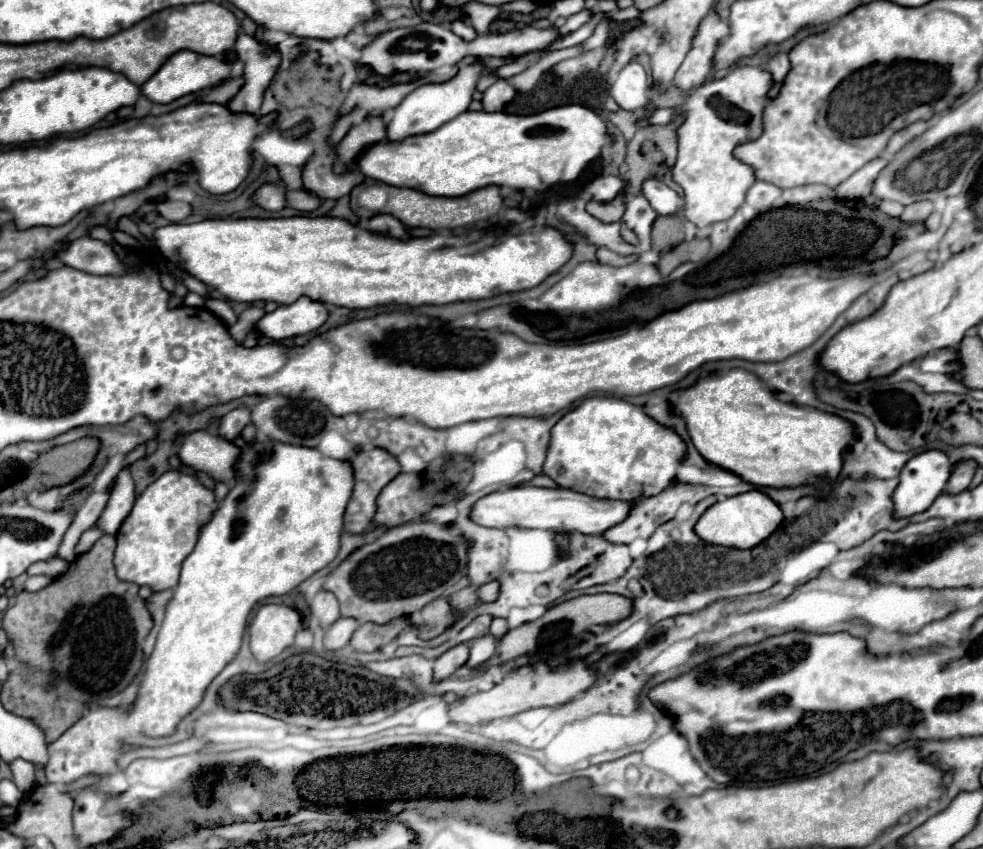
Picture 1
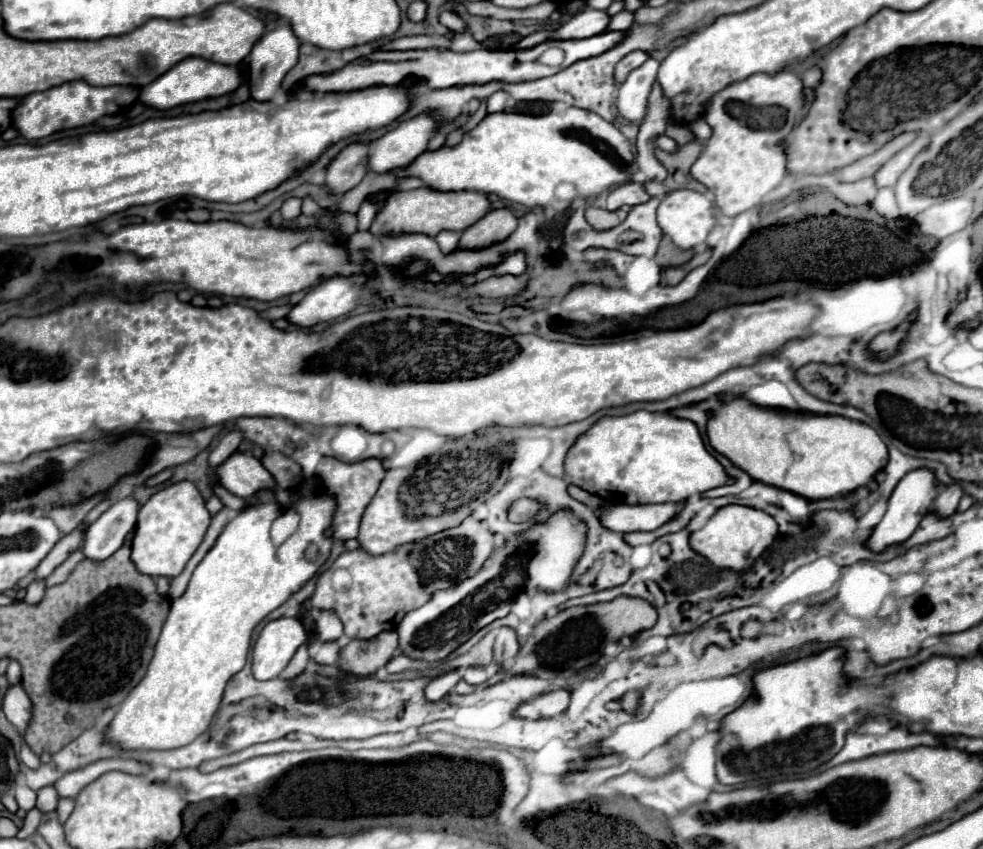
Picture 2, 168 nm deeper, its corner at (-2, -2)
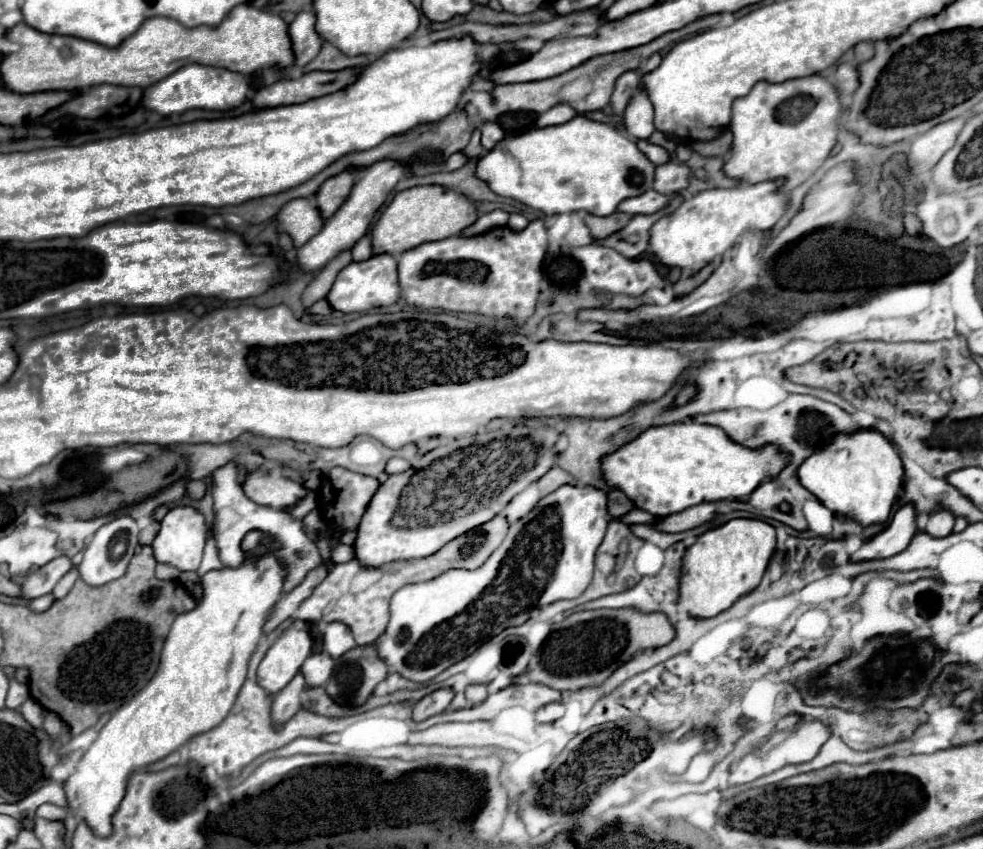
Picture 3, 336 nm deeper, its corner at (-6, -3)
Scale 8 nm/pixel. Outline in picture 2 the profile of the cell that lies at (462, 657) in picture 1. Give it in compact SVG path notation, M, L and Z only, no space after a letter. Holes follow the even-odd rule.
M448 671L448 673L438 675L438 677L432 679L432 681L428 683L428 687L424 689L424 697L426 697L426 701L434 703L434 701L442 699L444 695L452 693L452 691L454 691L454 685L456 685L458 681L460 681L460 677L458 677L456 671Z

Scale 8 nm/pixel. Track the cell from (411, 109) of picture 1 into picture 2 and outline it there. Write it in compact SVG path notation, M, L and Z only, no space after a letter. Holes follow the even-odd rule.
M410 119L400 123L396 129L392 129L384 137L368 145L368 169L372 173L388 173L388 171L394 171L396 167L406 167L418 155L424 153L432 135L434 135L434 127L430 127L430 119Z

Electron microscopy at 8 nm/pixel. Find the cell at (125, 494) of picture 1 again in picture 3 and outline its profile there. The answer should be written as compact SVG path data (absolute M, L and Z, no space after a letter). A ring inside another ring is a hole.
M120 514L114 520L110 520L108 524L104 524L88 542L86 550L84 550L84 560L78 566L80 570L80 578L90 584L90 586L102 586L106 582L112 582L120 576L124 576L126 566L130 562L130 558L134 556L134 548L138 544L138 524L130 514Z

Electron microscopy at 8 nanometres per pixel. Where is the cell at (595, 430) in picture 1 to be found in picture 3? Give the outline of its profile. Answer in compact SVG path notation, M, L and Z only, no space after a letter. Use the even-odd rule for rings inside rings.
M684 420L648 428L616 452L602 456L600 472L602 480L610 488L622 490L636 508L660 518L702 502L746 498L766 478L774 478L786 462L788 456L776 446L748 450L730 442L718 426Z

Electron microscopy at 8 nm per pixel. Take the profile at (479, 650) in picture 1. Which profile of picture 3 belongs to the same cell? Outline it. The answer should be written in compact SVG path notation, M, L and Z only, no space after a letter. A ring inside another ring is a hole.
M472 684L472 686L466 688L468 704L478 704L478 702L482 702L486 696L488 696L488 688L486 688L486 684Z

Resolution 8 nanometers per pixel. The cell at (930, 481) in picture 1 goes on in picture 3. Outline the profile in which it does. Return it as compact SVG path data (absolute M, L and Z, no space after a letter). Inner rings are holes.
M904 504L896 510L886 530L878 532L874 538L862 544L860 550L852 554L854 562L872 558L890 558L902 552L916 534L916 508L914 504Z

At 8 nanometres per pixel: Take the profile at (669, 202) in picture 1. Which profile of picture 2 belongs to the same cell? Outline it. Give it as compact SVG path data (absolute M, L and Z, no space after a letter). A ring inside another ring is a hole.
M672 191L668 193L660 207L658 207L658 227L662 229L662 235L666 235L668 239L672 239L672 243L686 251L686 249L694 249L696 245L704 243L708 233L712 231L712 227L716 225L716 205L714 205L714 197L708 193L698 193L698 191Z

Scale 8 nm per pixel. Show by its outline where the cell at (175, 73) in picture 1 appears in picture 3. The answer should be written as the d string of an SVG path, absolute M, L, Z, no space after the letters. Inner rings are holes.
M188 64L188 66L182 66L178 72L166 76L164 80L148 86L144 90L142 104L148 110L154 110L162 116L180 114L192 108L228 110L228 108L240 106L246 100L248 88L250 88L250 82L240 72L230 72L226 68L214 68L214 66L202 66L202 64Z

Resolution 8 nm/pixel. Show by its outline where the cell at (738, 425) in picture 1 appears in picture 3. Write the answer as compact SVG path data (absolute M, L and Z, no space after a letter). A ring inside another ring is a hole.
M858 430L852 434L844 434L844 432L834 434L834 440L830 440L826 448L822 448L822 452L814 452L814 456L808 456L798 466L796 476L800 484L808 492L812 492L828 510L844 516L854 516L854 520L858 520L862 526L870 526L888 520L892 504L896 502L896 494L902 484L904 468L896 446L884 434L876 430Z

